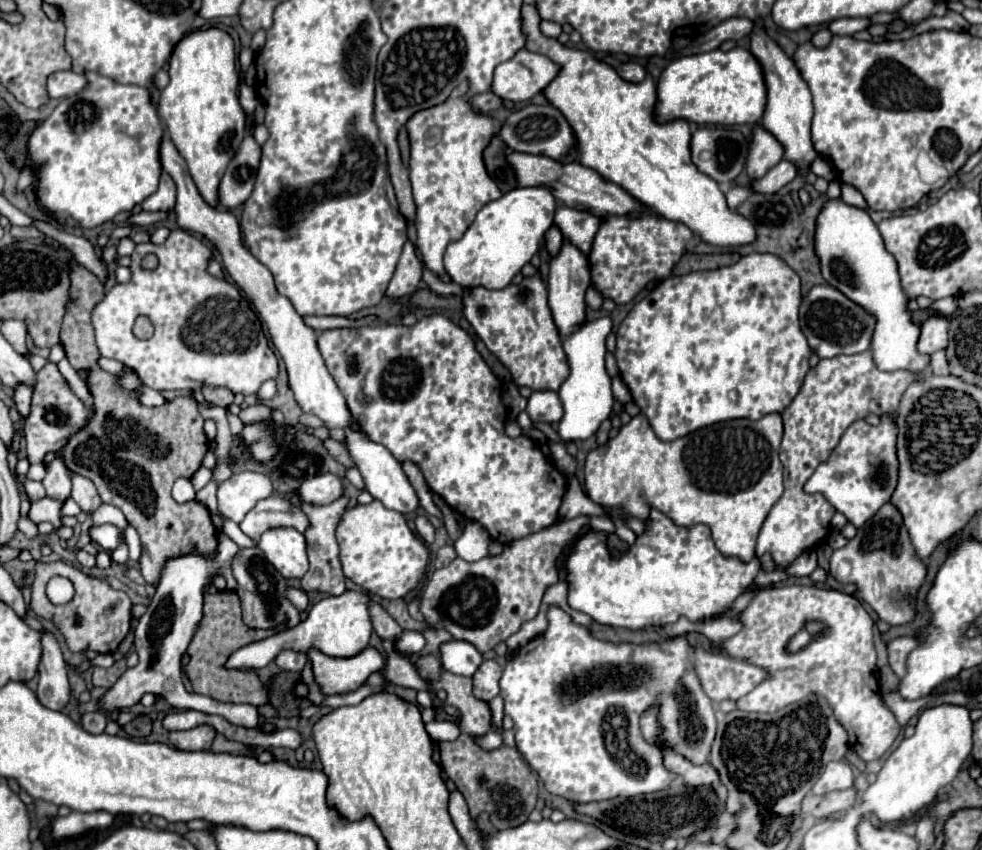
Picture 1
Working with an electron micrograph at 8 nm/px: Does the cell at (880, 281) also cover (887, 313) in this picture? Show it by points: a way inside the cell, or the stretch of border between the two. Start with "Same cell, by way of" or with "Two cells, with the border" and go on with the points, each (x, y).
Same cell, by way of (879, 297)

